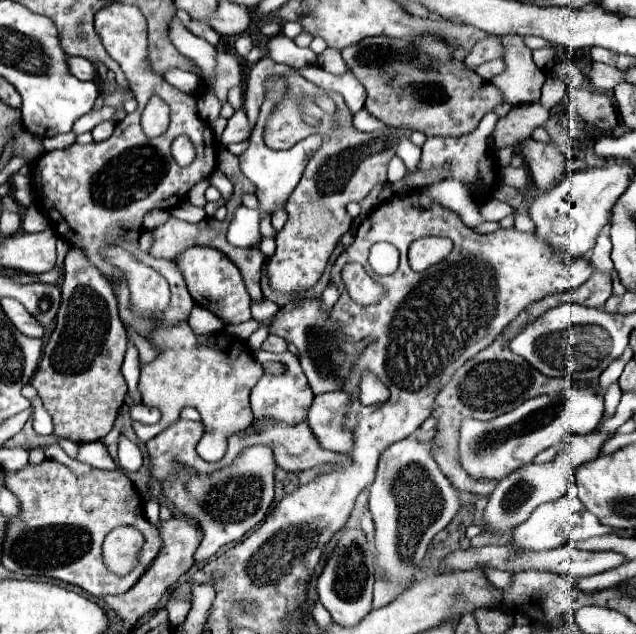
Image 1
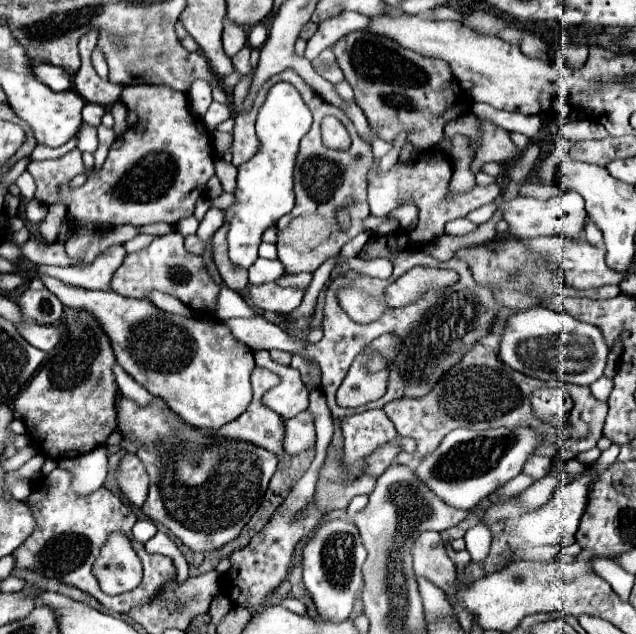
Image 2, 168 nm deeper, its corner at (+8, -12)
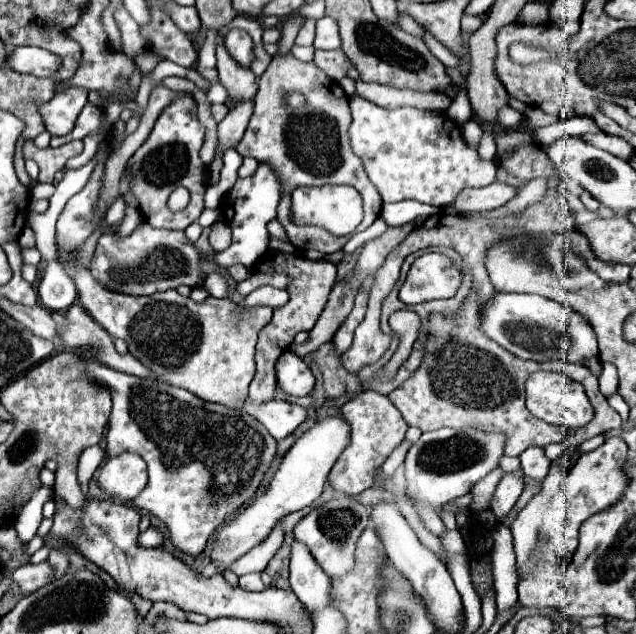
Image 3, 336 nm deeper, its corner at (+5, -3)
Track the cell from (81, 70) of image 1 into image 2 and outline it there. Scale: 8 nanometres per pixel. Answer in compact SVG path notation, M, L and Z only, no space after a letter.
M36 64L34 72L36 72L36 76L38 76L40 82L44 82L46 86L50 86L56 92L72 88L72 76L70 76L70 72L64 70L64 68L60 68L60 66Z

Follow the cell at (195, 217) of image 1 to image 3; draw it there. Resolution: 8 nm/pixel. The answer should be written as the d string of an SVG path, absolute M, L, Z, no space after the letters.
M143 223L127 237L119 237L117 231L103 233L89 271L105 289L127 295L153 295L157 291L177 289L179 285L195 287L203 279L199 269L199 251L189 243L185 233L155 229L149 223Z

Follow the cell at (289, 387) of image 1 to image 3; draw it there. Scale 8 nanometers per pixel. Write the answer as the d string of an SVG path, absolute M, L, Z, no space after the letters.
M285 351L277 361L277 383L287 395L303 397L311 393L315 377L301 357L293 355L291 351Z

